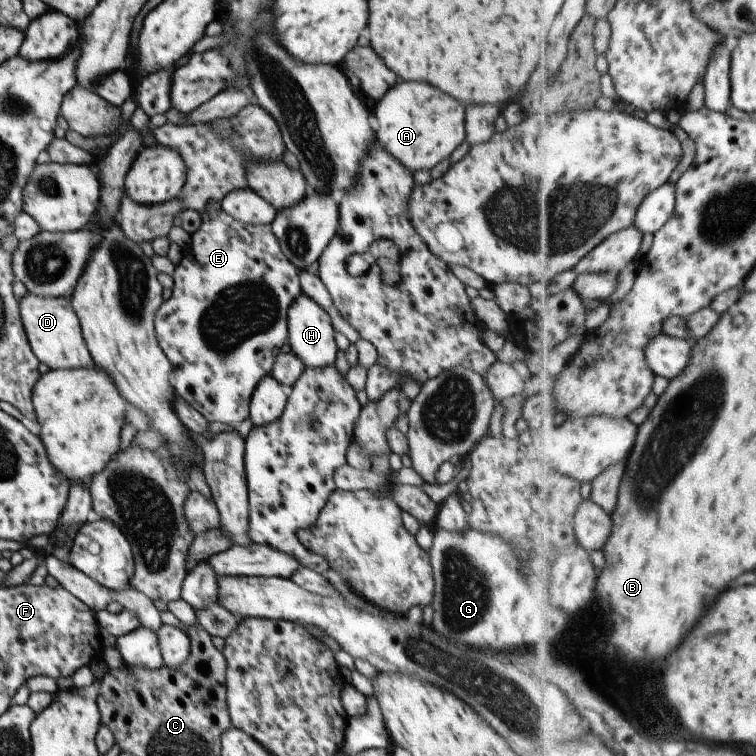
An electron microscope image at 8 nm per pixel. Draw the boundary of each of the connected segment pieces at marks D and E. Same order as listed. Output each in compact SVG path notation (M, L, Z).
M26 293L18 298L21 324L36 358L50 369L75 369L95 365L86 346L80 321L70 296L50 297Z
M206 209L199 211L201 214L201 226L192 234L189 246L183 250L181 263L175 266L173 274L175 286L172 288L172 296L165 300L156 311L154 317L155 335L164 354L173 366L171 385L175 394L185 398L191 405L204 416L208 423L224 422L224 424L240 424L249 416L249 405L251 396L256 385L271 374L275 358L280 353L280 348L288 336L287 310L295 298L302 293L297 268L284 256L279 240L273 233L271 225L249 225L245 222L232 218L222 209L214 213Z

